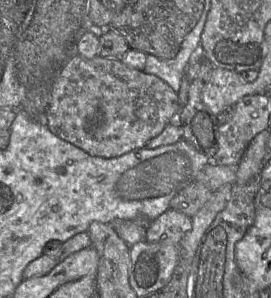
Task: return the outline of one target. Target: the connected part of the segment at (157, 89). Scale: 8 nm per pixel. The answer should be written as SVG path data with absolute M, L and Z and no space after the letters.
M73 53L60 69L52 86L46 126L54 135L82 149L90 156L116 158L146 147L146 144L158 136L178 112L178 93L155 75L130 68L120 59L99 55L87 59Z

